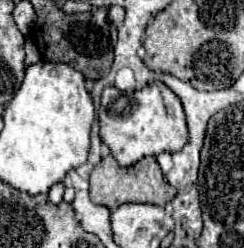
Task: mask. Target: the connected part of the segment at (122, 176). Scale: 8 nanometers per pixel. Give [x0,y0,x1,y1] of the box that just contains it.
[90,156,176,210]

